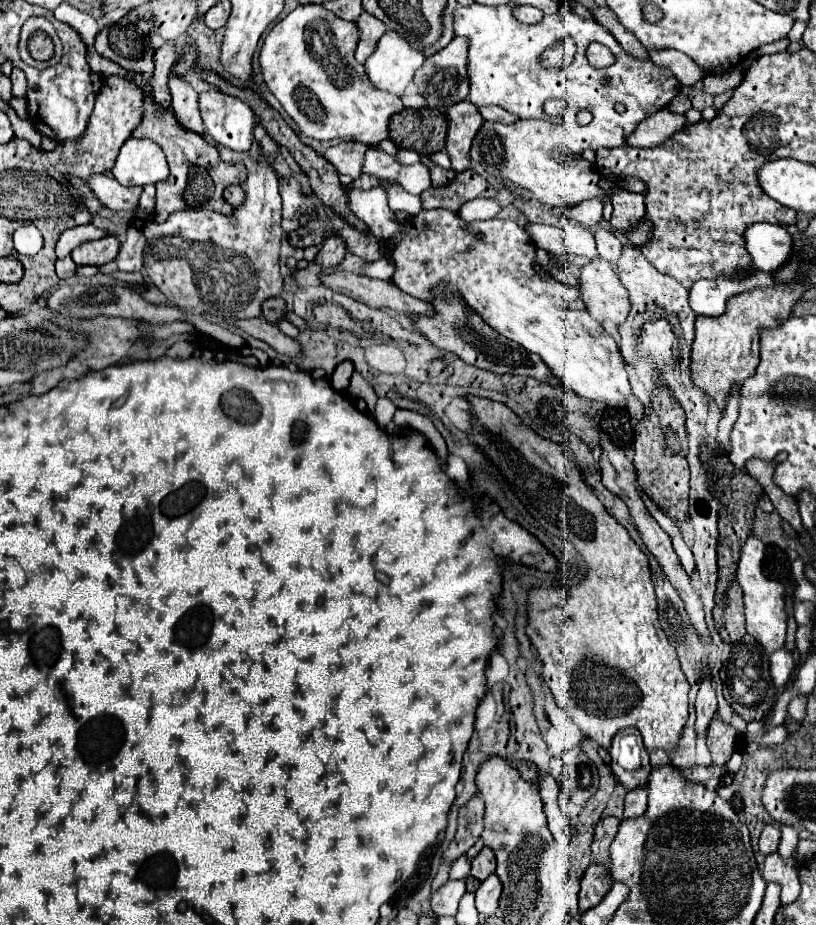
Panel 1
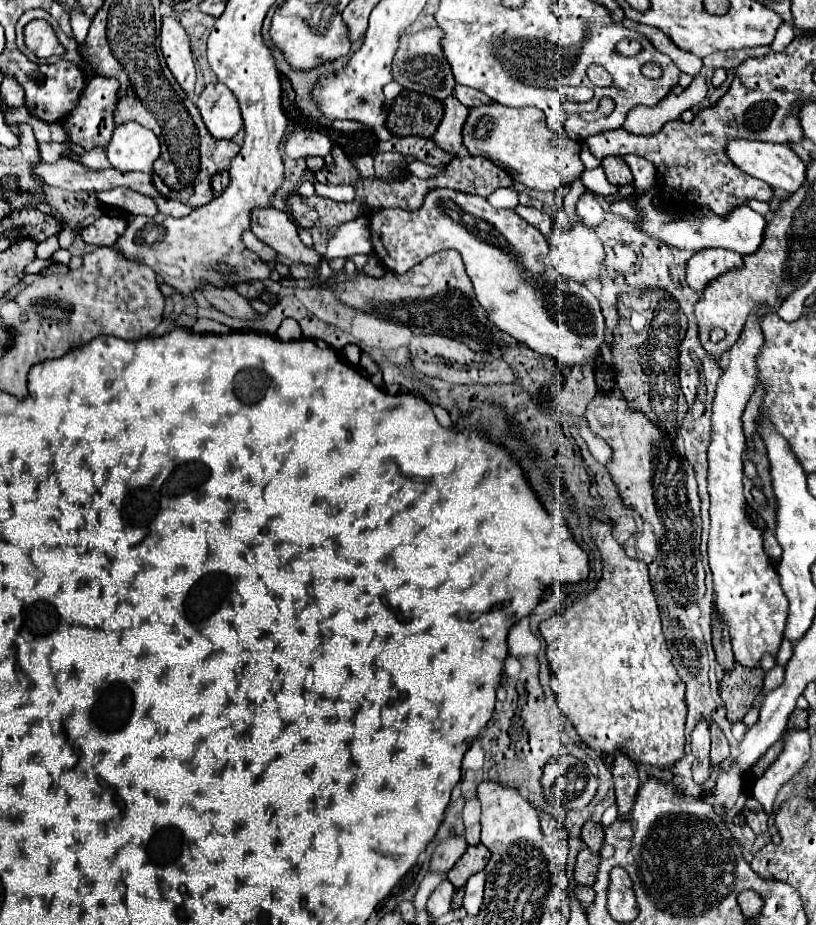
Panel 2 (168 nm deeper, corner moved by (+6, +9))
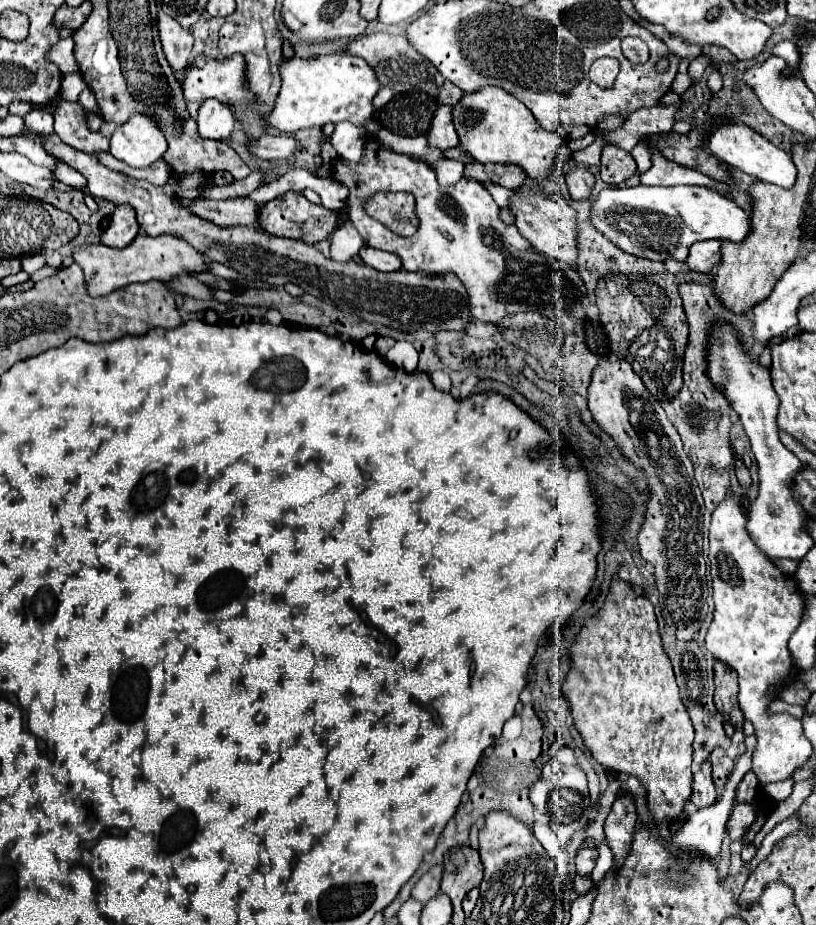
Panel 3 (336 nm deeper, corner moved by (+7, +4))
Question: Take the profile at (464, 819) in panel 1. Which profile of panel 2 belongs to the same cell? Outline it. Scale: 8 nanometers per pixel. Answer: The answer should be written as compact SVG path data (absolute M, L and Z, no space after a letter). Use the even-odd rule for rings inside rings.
M450 837L448 841L442 841L430 859L430 867L428 871L436 871L436 873L446 873L454 867L456 859L466 851L466 841L462 837Z

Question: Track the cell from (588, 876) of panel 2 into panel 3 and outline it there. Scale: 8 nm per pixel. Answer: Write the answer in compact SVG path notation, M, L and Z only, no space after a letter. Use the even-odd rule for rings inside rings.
M583 846L579 852L577 852L577 858L575 858L575 866L577 866L577 874L579 876L589 876L591 870L595 868L595 862L597 862L597 848L587 848Z

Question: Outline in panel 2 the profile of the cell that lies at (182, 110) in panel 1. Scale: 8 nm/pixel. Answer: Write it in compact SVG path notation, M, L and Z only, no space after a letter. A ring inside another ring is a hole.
M164 17L162 21L162 33L160 33L160 47L166 57L166 63L176 77L176 81L182 85L182 89L192 95L194 83L196 83L196 67L192 61L192 49L190 49L190 35L182 27L182 23L174 17Z

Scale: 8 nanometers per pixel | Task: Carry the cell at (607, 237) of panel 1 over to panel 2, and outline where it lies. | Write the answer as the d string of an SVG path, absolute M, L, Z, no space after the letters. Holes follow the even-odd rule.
M592 191L582 193L582 197L576 203L576 213L590 227L596 227L598 223L602 223L602 215L604 215L604 211L602 211L602 207L600 207L600 203Z

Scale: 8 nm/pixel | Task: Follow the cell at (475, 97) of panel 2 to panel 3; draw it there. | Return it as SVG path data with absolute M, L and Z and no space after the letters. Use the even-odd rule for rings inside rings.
M445 82L443 88L441 88L441 94L439 94L439 100L441 100L443 104L453 106L453 104L459 104L459 102L461 102L461 96L465 96L461 88L457 88L457 86L451 84L451 82Z

